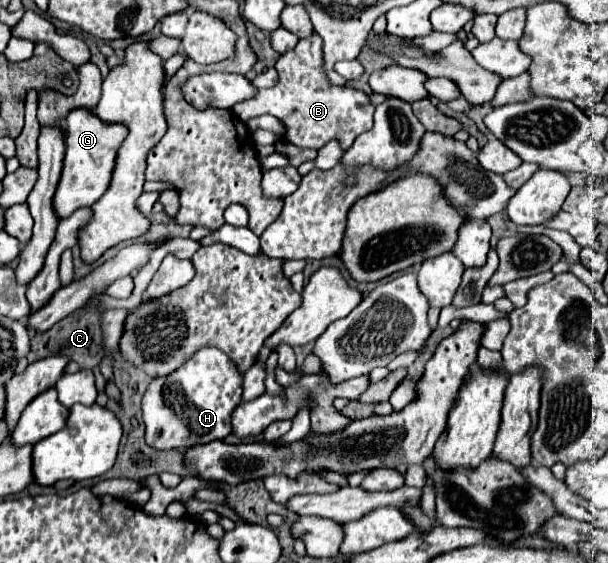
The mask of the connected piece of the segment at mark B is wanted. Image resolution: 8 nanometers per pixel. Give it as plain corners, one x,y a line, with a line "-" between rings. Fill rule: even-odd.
312,33
306,39
300,39
298,45
284,53
276,61
276,69
280,75
280,83
272,89
262,89
254,99
236,103
234,113
246,121
246,115
270,113
284,121
288,127
288,141
296,147
312,147
320,149
330,139
338,139
344,149
352,145
352,141
372,127
374,105
368,97
358,89
350,87
334,87
328,83
326,73
322,71
322,39
318,33

